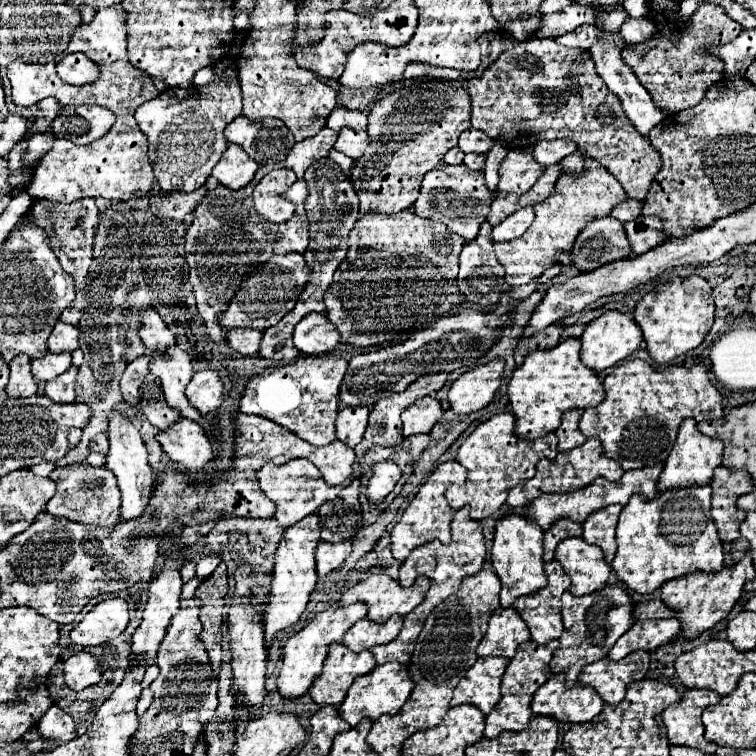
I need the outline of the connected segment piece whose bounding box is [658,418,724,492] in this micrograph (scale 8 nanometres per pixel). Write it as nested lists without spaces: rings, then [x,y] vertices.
[[[692,418],[684,420],[676,438],[676,444],[666,460],[664,472],[658,480],[658,488],[660,492],[668,490],[668,488],[676,488],[676,486],[692,486],[692,484],[708,484],[712,480],[712,472],[716,466],[722,464],[722,450],[724,450],[724,442],[708,438],[704,434],[700,434],[696,430],[696,422]]]

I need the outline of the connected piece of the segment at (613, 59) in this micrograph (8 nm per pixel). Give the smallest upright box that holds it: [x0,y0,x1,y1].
[590,40,666,136]

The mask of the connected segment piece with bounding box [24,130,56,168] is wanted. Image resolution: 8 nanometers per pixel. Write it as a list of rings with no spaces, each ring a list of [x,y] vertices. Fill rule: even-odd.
[[[52,130],[48,132],[40,132],[40,134],[32,134],[32,138],[28,138],[28,154],[24,154],[24,162],[28,162],[28,166],[36,166],[44,154],[54,146],[56,136],[52,134]]]

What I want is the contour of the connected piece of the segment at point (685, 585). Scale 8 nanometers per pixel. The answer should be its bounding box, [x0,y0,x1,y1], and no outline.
[662,552,754,638]

